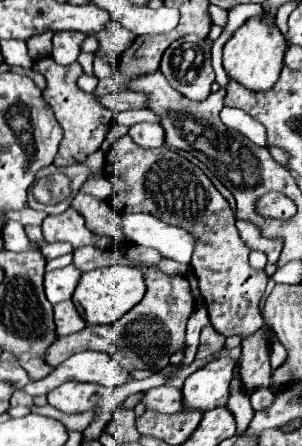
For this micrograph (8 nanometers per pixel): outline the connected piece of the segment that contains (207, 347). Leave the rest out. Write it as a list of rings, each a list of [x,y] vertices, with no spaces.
[[[205,325],[201,331],[201,345],[195,359],[205,359],[219,353],[223,349],[223,341],[225,341],[223,335],[219,335],[211,325]]]

